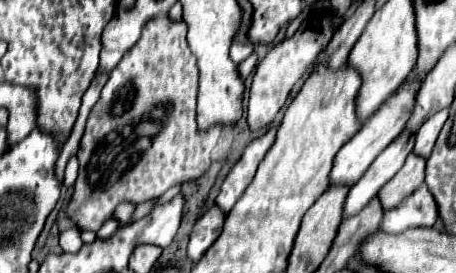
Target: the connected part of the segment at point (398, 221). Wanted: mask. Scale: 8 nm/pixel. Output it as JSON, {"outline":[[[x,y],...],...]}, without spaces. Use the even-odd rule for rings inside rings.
{"outline":[[[421,184],[409,198],[401,200],[393,210],[385,212],[381,222],[381,230],[385,232],[401,232],[409,228],[431,228],[439,218],[437,202],[433,194]]]}

